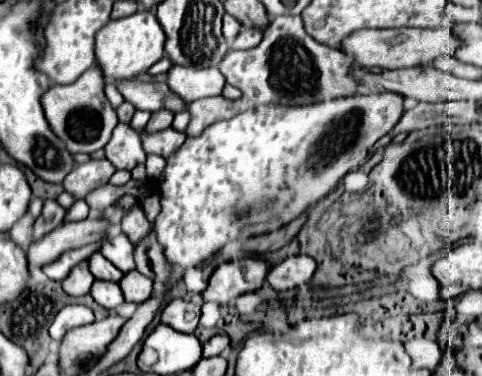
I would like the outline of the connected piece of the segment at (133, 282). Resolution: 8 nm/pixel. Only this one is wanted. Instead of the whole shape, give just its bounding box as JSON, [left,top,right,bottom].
[119,271,153,303]

